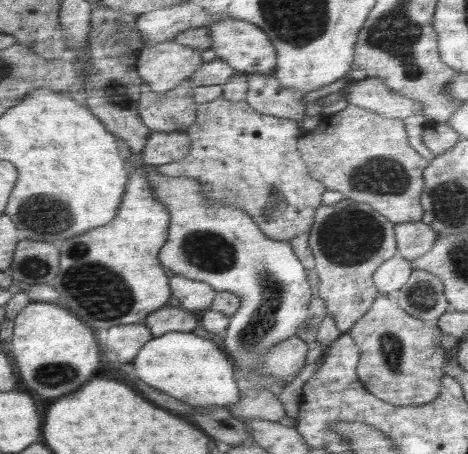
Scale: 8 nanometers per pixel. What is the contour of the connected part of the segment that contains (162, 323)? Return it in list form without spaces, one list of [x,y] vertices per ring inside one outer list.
[[[168,305],[153,310],[153,313],[145,317],[143,323],[149,326],[153,337],[159,337],[169,332],[191,332],[200,325],[200,320],[192,311]]]

